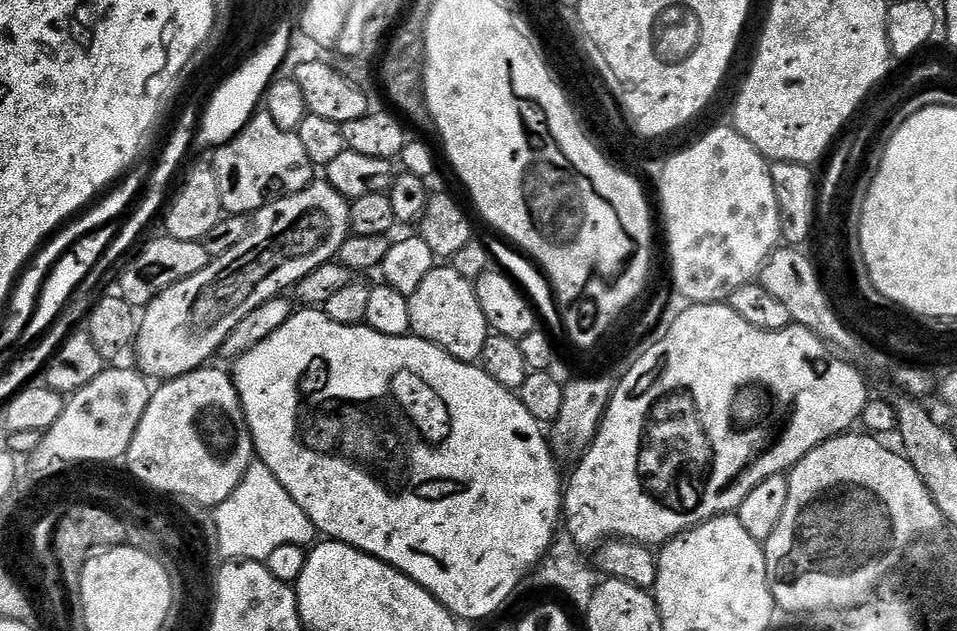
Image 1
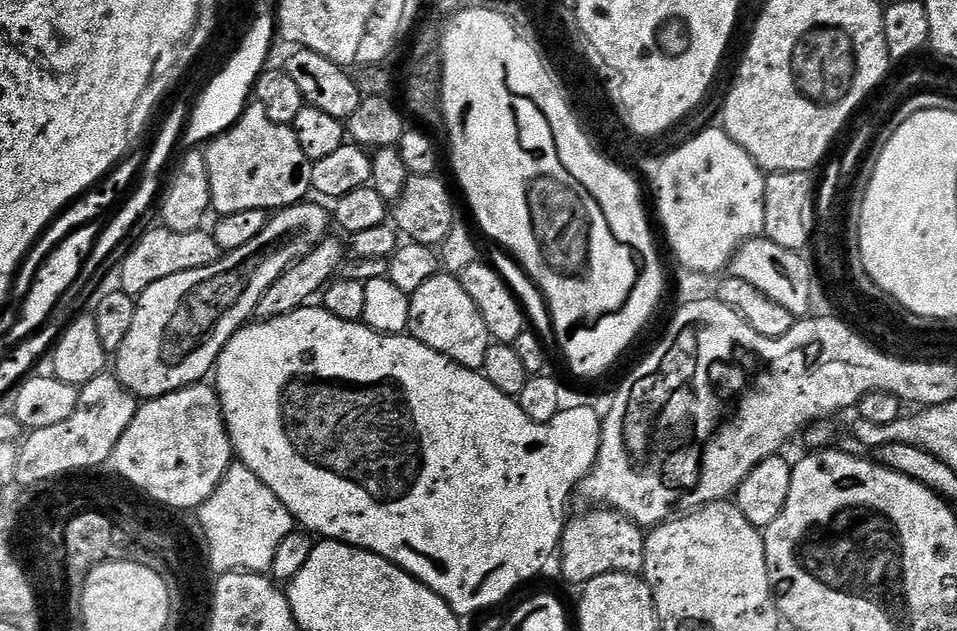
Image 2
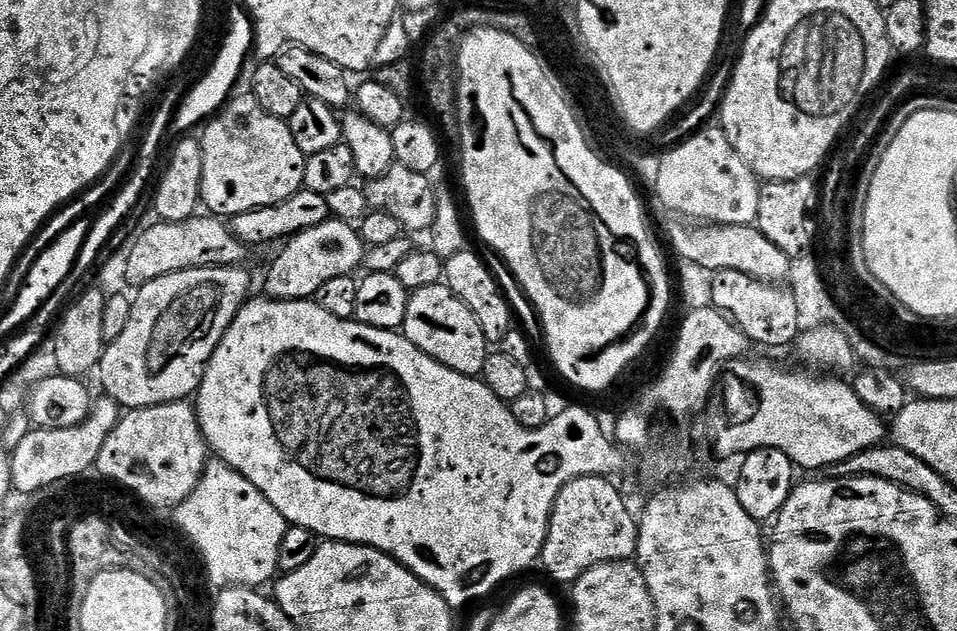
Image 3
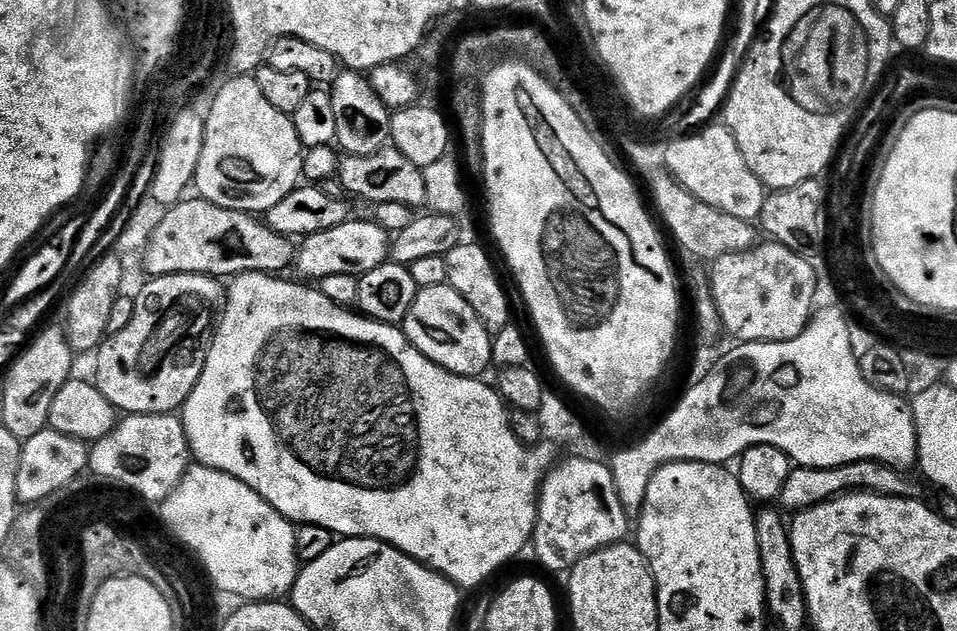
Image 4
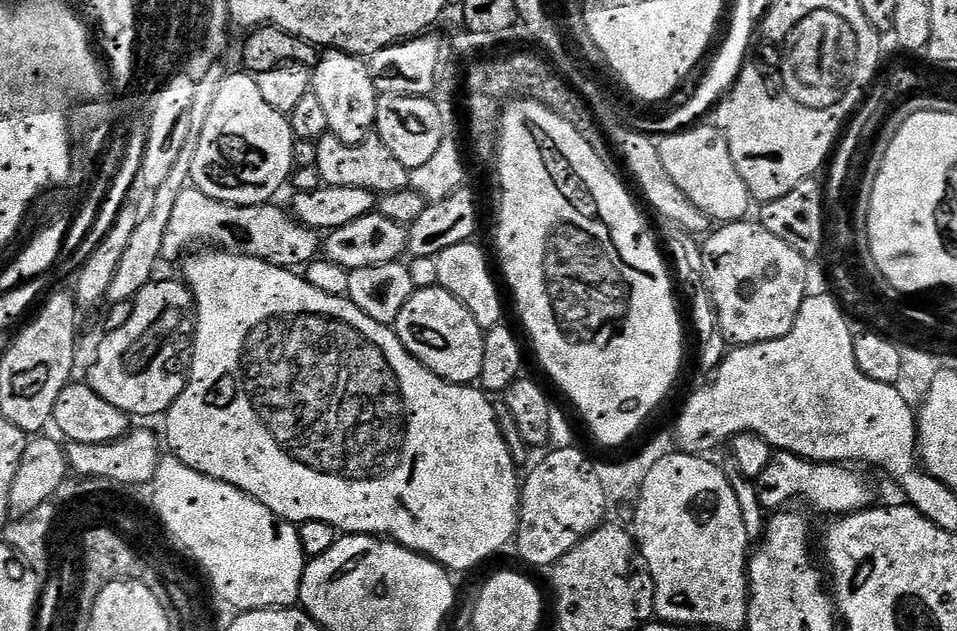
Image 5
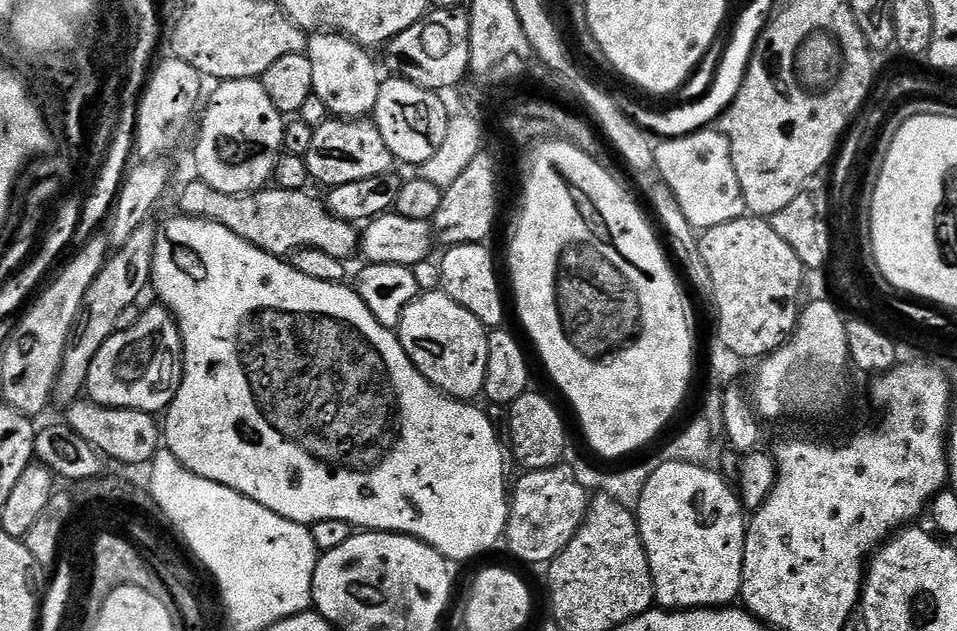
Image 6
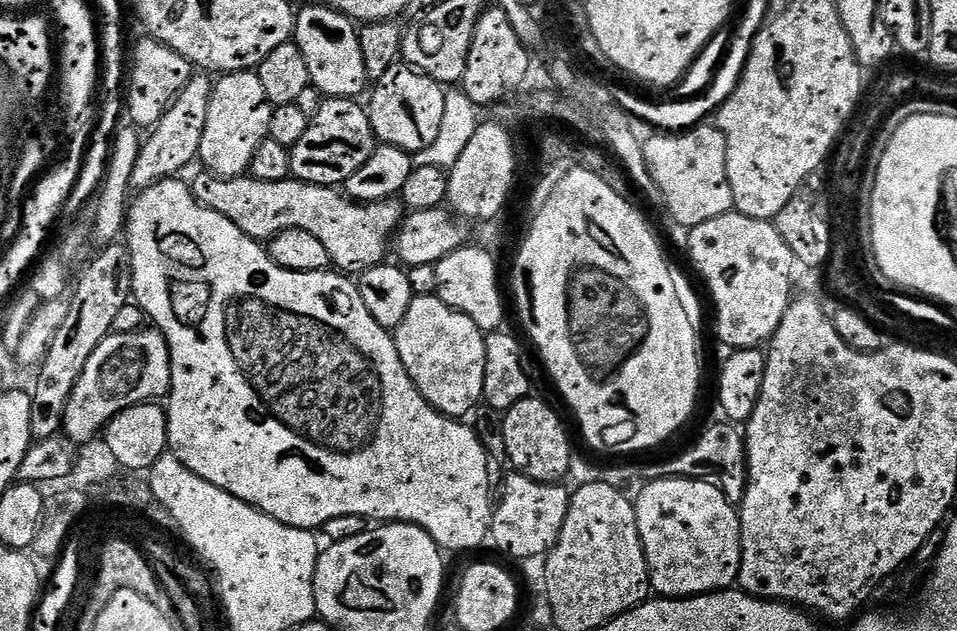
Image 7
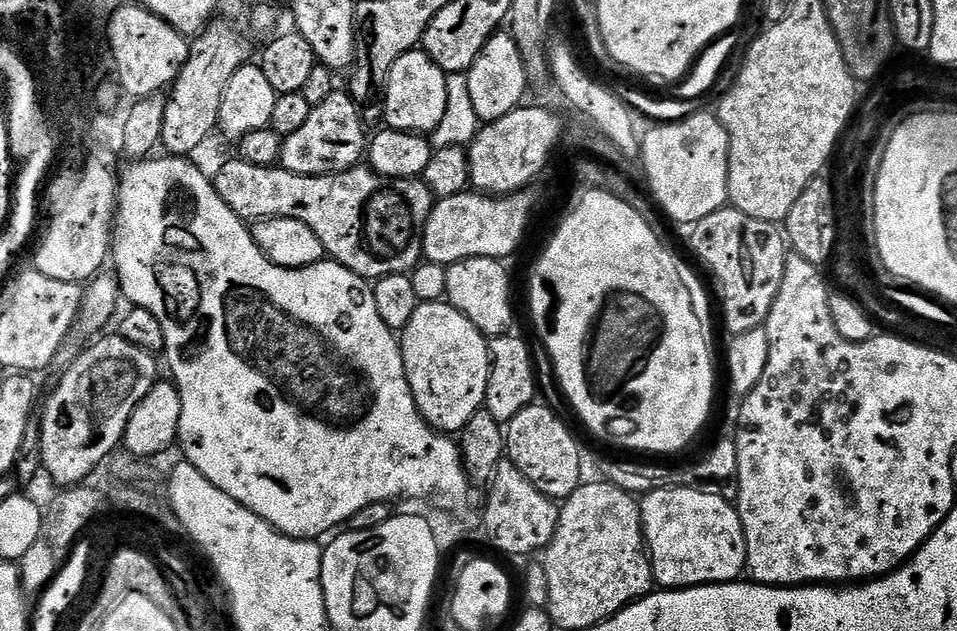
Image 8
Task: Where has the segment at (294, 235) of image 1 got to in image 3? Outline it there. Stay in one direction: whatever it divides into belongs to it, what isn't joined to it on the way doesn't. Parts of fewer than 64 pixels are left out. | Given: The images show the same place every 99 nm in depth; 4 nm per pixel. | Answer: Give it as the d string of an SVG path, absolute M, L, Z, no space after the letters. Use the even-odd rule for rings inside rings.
M231 264L221 268L191 268L139 285L137 292L140 293L135 293L132 302L130 323L119 338L107 341L100 360L98 375L104 383L103 391L124 410L149 408L175 400L187 401L199 392L204 371L208 369L214 350L222 342L240 307L250 298L251 292L248 291L252 288L252 276L246 269Z

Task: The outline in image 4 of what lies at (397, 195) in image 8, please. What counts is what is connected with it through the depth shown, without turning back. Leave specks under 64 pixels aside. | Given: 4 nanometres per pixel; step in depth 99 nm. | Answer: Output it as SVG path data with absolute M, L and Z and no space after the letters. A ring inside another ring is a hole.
M185 198L167 209L164 219L149 238L148 246L142 253L144 268L149 277L173 276L174 274L198 274L199 276L215 276L217 278L235 278L244 272L267 272L284 274L294 264L294 244L291 239L278 234L269 228L263 219L251 212L226 210L222 206L214 206L203 198Z

